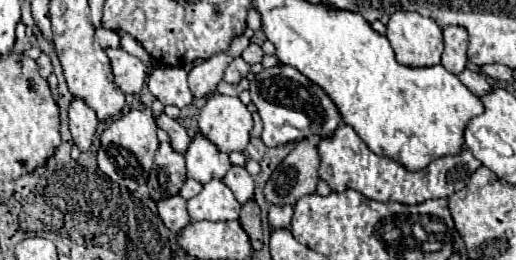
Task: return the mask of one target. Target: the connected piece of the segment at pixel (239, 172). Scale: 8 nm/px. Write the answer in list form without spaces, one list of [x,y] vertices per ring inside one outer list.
[[[232,166],[228,170],[228,174],[224,176],[224,184],[234,192],[236,200],[240,204],[248,202],[254,196],[254,180],[252,176],[246,172],[246,168],[240,166]]]

